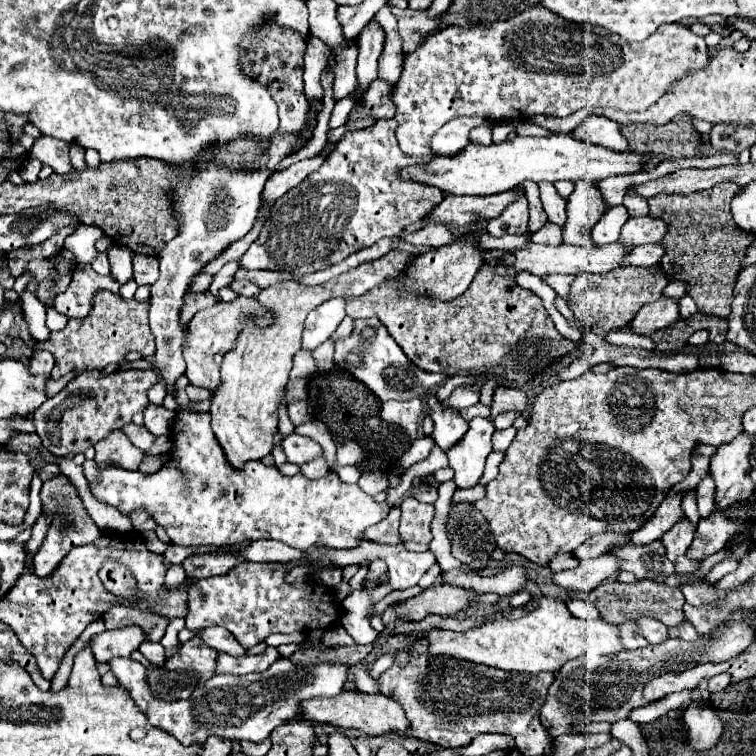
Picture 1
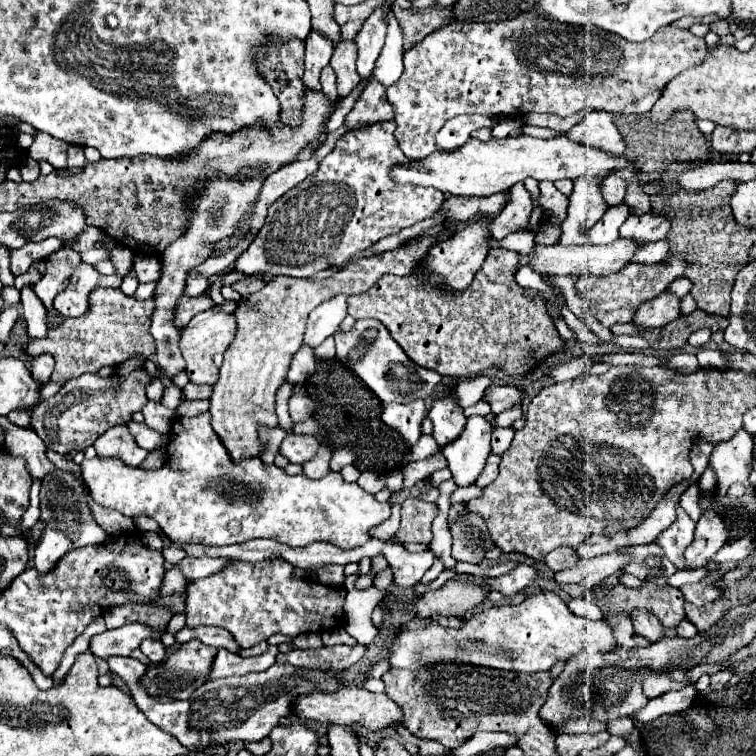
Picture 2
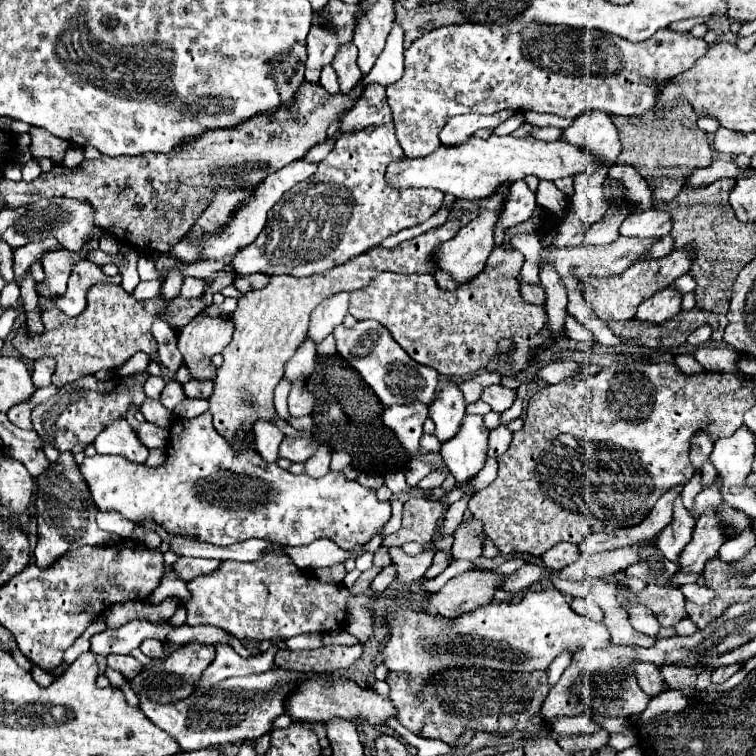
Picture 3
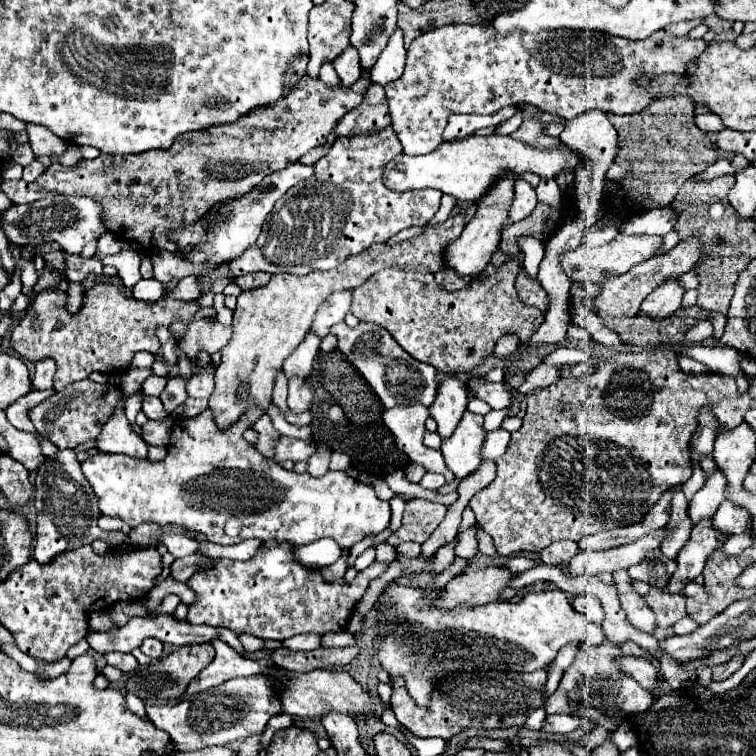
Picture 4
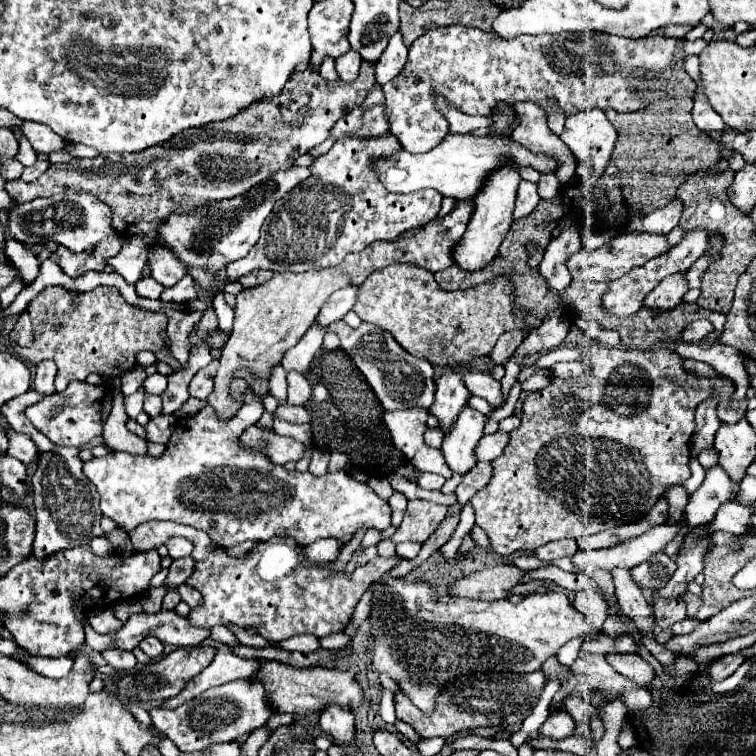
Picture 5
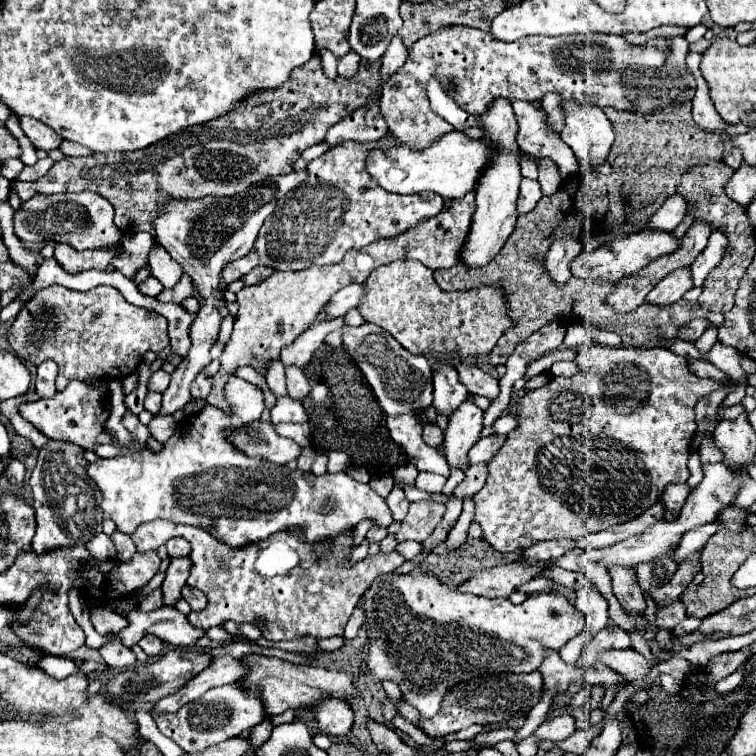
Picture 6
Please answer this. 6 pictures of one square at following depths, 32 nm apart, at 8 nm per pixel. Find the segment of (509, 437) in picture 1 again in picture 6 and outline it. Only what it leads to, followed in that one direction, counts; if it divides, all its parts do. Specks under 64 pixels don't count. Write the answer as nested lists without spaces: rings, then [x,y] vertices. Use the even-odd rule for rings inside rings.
[[[492,434],[482,438],[474,448],[472,448],[472,464],[480,464],[480,462],[488,462],[490,458],[494,458],[504,444],[504,436],[500,434]]]

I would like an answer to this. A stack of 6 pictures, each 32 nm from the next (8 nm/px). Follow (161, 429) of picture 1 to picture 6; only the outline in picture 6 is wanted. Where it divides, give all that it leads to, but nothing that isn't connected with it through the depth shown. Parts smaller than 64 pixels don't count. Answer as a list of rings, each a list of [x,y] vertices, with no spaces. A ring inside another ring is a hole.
[[[148,392],[146,400],[144,400],[144,410],[152,412],[156,416],[160,412],[160,406],[162,406],[162,396],[156,392]]]

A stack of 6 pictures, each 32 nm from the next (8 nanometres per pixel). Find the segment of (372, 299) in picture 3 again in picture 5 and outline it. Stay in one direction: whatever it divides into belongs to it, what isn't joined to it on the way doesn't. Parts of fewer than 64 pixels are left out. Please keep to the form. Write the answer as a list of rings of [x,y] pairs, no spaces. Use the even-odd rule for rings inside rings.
[[[394,264],[376,270],[372,272],[372,276],[368,276],[368,280],[358,290],[358,298],[352,310],[362,318],[362,321],[372,322],[388,330],[396,338],[396,342],[412,356],[428,360],[430,364],[442,368],[471,368],[476,358],[488,356],[492,352],[494,346],[492,340],[498,340],[502,332],[522,330],[526,332],[526,336],[532,332],[532,328],[526,322],[526,312],[514,310],[514,290],[508,274],[496,276],[486,284],[478,284],[468,290],[446,292],[436,284],[432,272],[424,272],[422,268],[416,268],[412,264]]]

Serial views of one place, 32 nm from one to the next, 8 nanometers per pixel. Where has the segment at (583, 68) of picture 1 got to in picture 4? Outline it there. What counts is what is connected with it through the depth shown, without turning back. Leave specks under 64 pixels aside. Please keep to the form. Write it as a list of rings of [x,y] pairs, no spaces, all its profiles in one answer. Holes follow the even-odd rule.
[[[492,24],[440,26],[432,32],[424,32],[424,36],[418,36],[410,44],[406,52],[404,74],[384,88],[390,106],[392,128],[404,148],[404,154],[420,156],[436,150],[442,144],[442,132],[448,124],[450,114],[494,114],[506,106],[522,104],[532,104],[542,112],[556,112],[560,108],[572,106],[576,92],[578,114],[592,108],[616,114],[640,114],[652,104],[650,92],[636,86],[640,76],[682,74],[686,72],[686,66],[706,50],[706,46],[708,44],[702,38],[694,40],[688,36],[674,36],[666,30],[654,32],[648,40],[632,42],[596,30],[542,30],[536,34],[516,30],[502,38],[502,34]],[[570,58],[578,58],[578,72]]]

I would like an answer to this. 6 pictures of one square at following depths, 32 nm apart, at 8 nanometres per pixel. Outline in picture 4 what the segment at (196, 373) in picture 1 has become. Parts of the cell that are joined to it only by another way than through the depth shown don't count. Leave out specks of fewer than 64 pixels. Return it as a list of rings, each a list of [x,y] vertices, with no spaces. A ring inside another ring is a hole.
[[[200,318],[188,324],[180,340],[180,350],[186,354],[190,364],[194,364],[200,352],[206,352],[206,354],[220,352],[230,342],[230,336],[232,336],[230,326],[224,326],[218,320]]]

